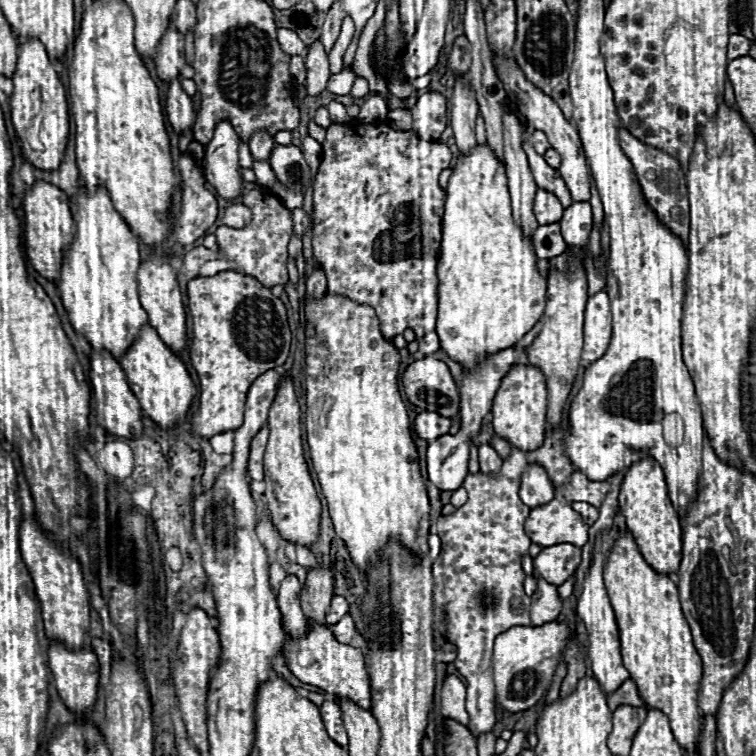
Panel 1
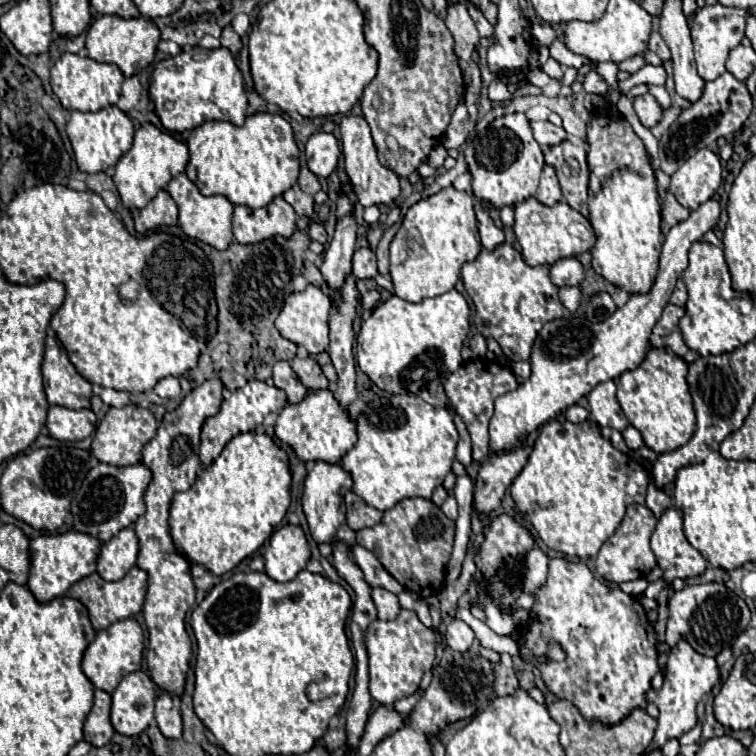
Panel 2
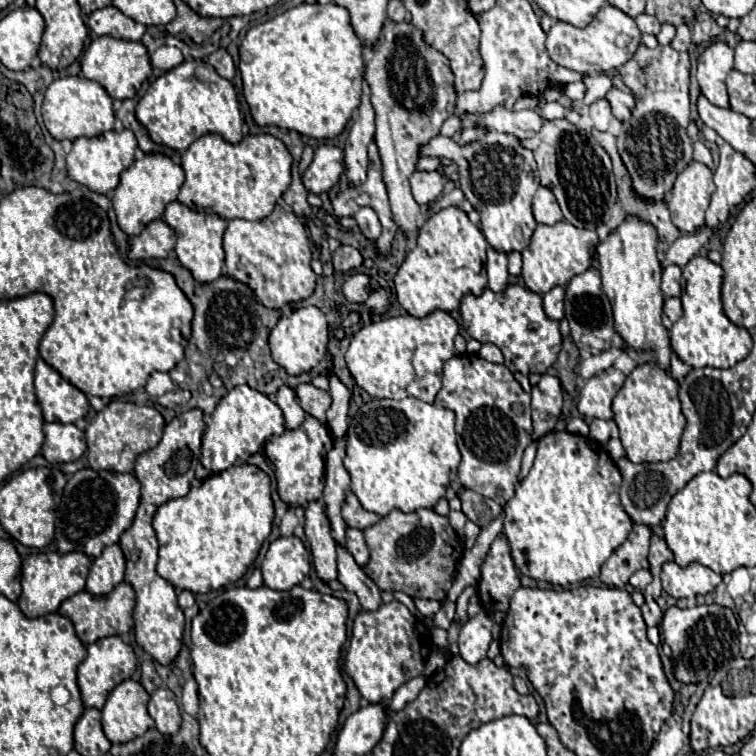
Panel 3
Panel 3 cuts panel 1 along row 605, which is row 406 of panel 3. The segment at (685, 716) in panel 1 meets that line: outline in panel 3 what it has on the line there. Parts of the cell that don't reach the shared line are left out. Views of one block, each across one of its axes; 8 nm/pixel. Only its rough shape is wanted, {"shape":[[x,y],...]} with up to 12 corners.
{"shape":[[632,370],[612,402],[626,458],[666,462],[686,418],[676,380]]}

